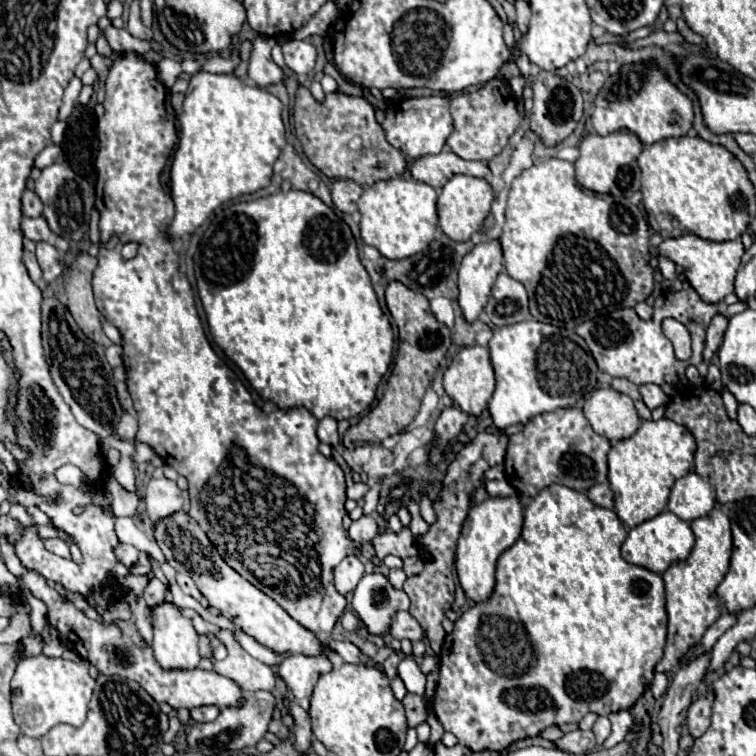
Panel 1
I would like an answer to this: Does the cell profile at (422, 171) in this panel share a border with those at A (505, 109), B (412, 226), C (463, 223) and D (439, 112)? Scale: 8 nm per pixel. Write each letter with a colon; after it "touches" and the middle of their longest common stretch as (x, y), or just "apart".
A: touches (466, 159)
B: touches (422, 182)
C: touches (463, 174)
D: touches (425, 155)

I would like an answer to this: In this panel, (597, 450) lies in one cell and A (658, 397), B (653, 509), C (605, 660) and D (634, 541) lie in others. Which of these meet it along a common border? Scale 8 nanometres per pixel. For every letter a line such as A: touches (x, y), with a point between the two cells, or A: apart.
A: apart
B: touches (607, 463)
C: touches (557, 484)
D: apart

